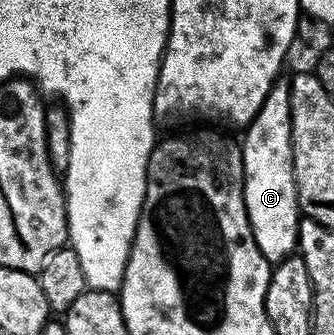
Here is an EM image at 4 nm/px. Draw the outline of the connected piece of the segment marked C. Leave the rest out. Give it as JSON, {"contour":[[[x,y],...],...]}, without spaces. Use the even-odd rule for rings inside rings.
{"contour":[[[275,82],[268,98],[264,98],[264,106],[256,114],[256,118],[245,125],[246,137],[241,137],[242,149],[242,193],[246,203],[246,213],[250,219],[250,228],[254,231],[256,246],[260,246],[260,254],[271,262],[285,260],[298,248],[298,191],[294,185],[294,151],[290,145],[290,86],[286,82]]]}

